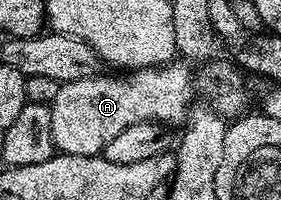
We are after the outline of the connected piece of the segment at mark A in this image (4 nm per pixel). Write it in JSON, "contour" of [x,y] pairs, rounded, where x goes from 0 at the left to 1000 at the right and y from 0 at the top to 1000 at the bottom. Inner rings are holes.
{"contour":[[[619,300],[584,330],[541,330],[520,350],[477,350],[448,365],[445,390],[399,390],[388,370],[349,360],[320,390],[221,410],[196,500],[174,515],[181,560],[181,680],[189,725],[214,765],[263,770],[299,790],[356,775],[452,620],[484,610],[569,610],[605,640],[626,635],[626,610],[655,615],[680,565],[687,510],[687,370],[655,305]]]}

